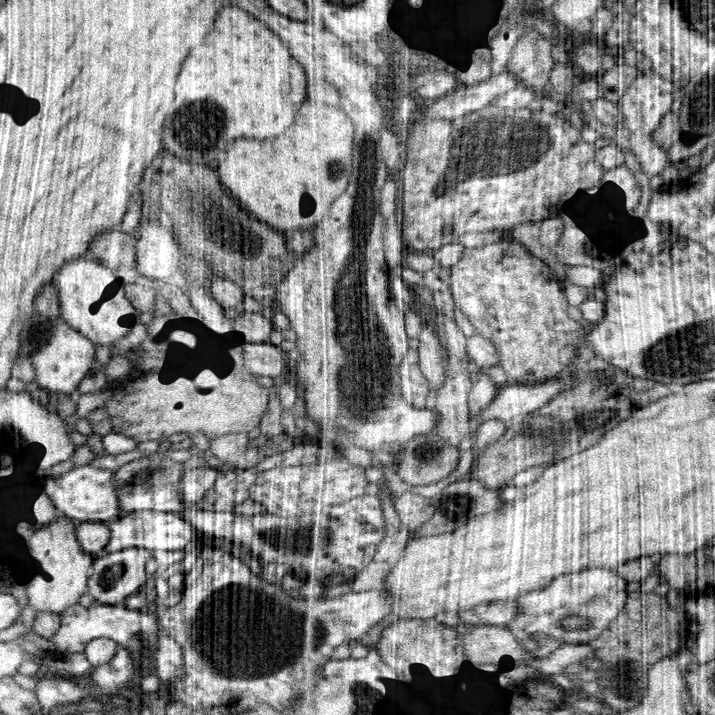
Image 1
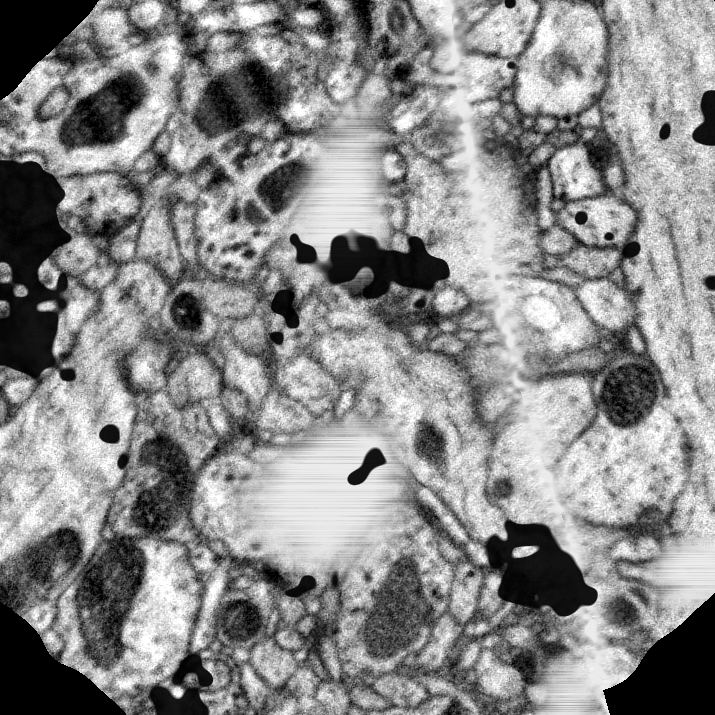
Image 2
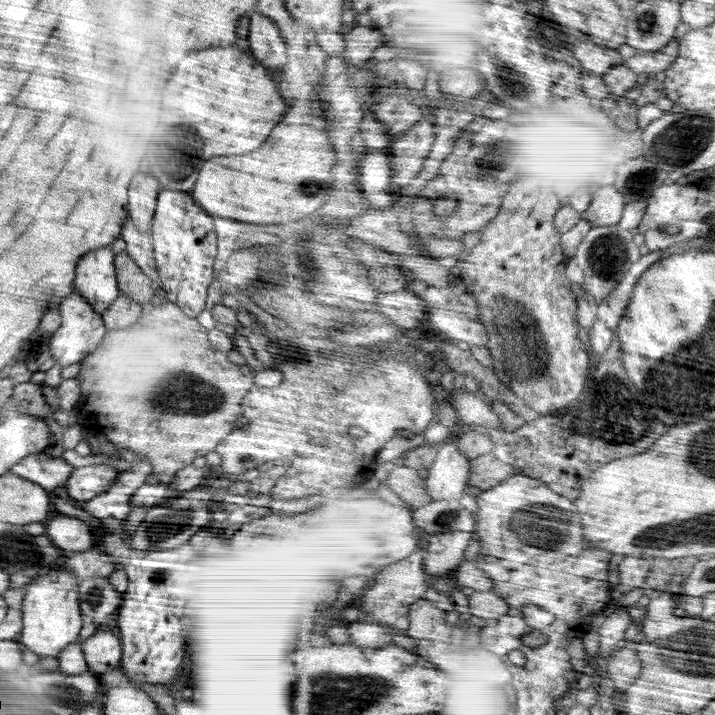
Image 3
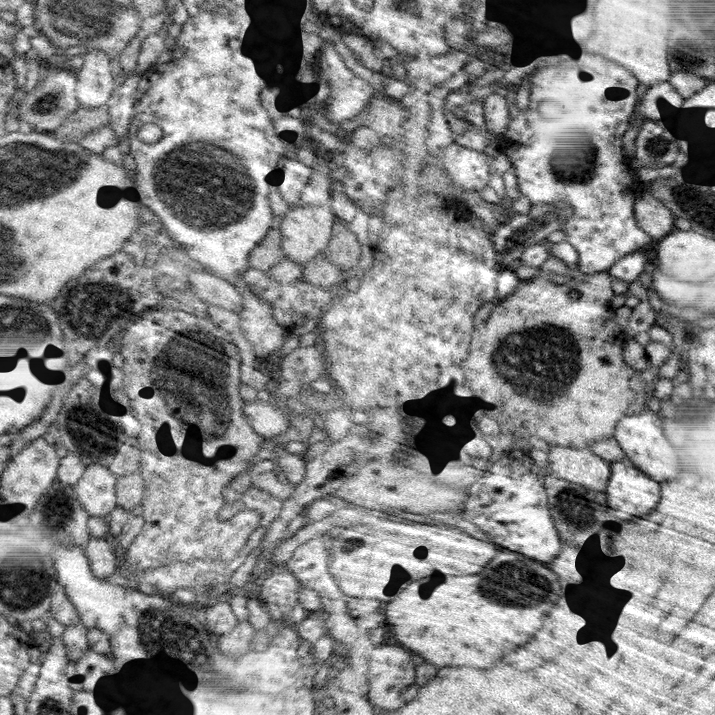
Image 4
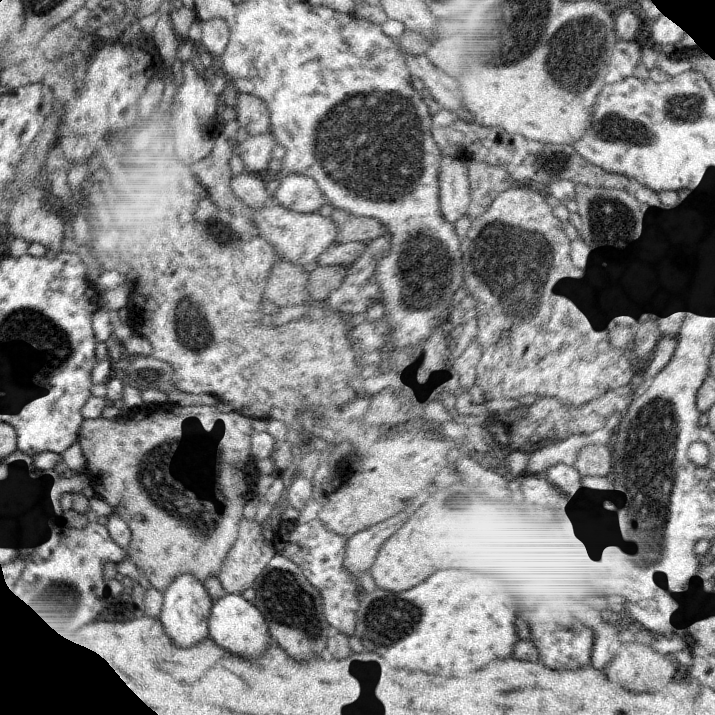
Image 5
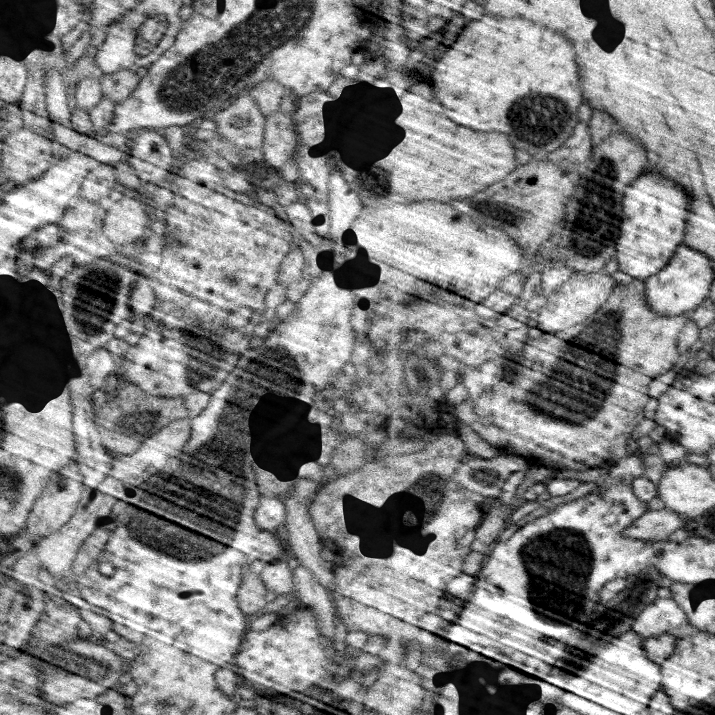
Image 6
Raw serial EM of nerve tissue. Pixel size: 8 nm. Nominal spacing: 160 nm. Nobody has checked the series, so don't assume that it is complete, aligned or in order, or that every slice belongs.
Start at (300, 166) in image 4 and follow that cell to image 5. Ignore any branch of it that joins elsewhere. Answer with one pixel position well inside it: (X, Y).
(300, 192)

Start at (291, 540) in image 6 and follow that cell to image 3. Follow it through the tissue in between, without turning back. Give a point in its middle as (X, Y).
(451, 472)

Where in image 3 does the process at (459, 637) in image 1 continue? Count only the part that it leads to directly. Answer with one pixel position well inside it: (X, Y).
(431, 633)

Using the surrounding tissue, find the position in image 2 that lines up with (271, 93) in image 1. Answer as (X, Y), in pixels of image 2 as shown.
(586, 476)

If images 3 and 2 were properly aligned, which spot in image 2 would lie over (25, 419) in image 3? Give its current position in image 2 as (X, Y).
(552, 94)

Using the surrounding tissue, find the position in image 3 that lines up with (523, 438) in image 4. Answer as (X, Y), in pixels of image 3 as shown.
(178, 322)

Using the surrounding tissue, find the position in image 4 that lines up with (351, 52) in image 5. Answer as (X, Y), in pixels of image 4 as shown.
(163, 108)

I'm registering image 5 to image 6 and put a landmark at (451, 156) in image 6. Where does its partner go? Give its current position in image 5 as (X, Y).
(422, 554)

